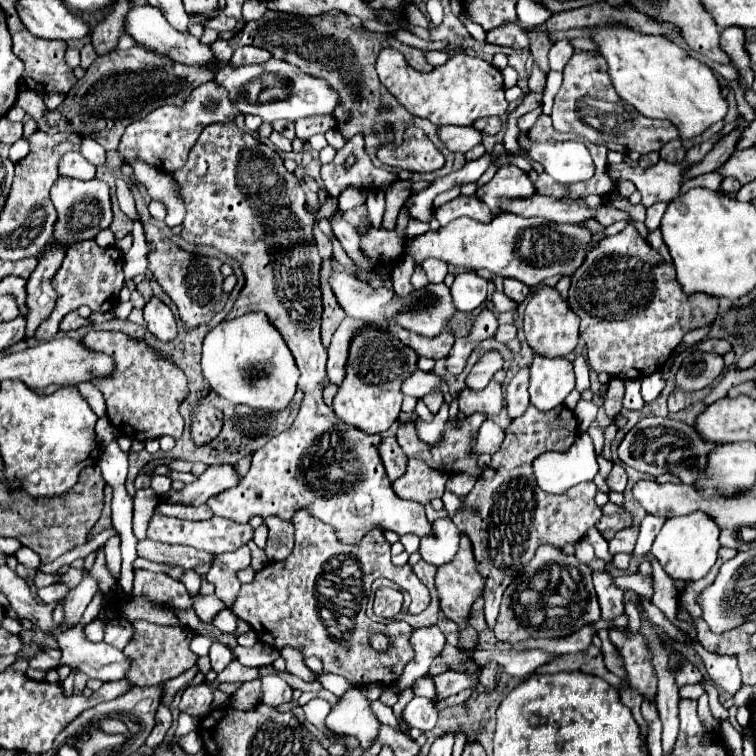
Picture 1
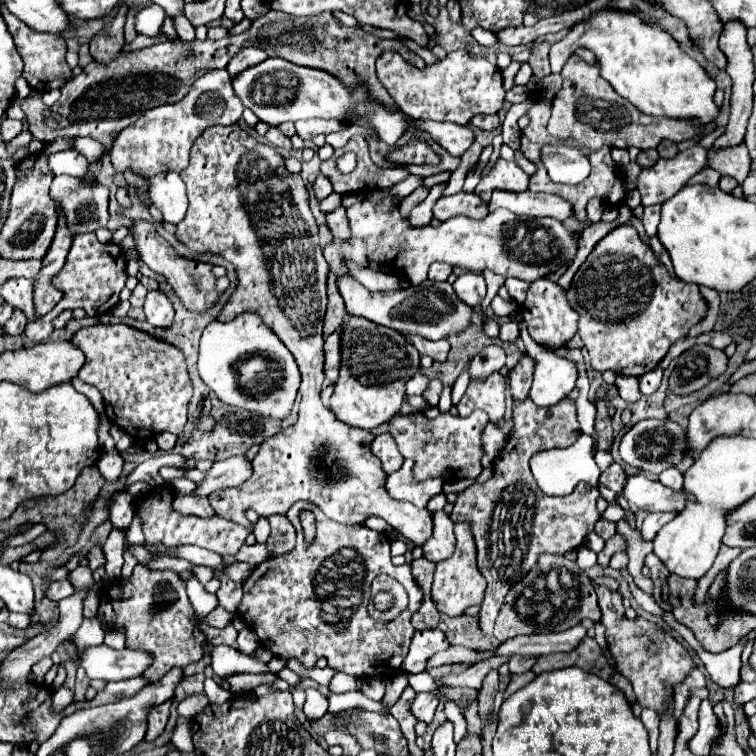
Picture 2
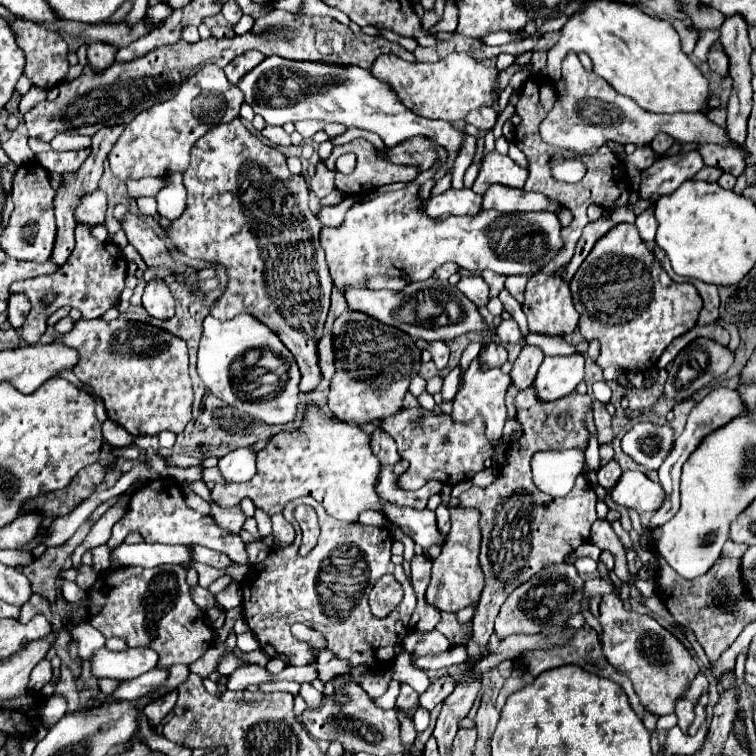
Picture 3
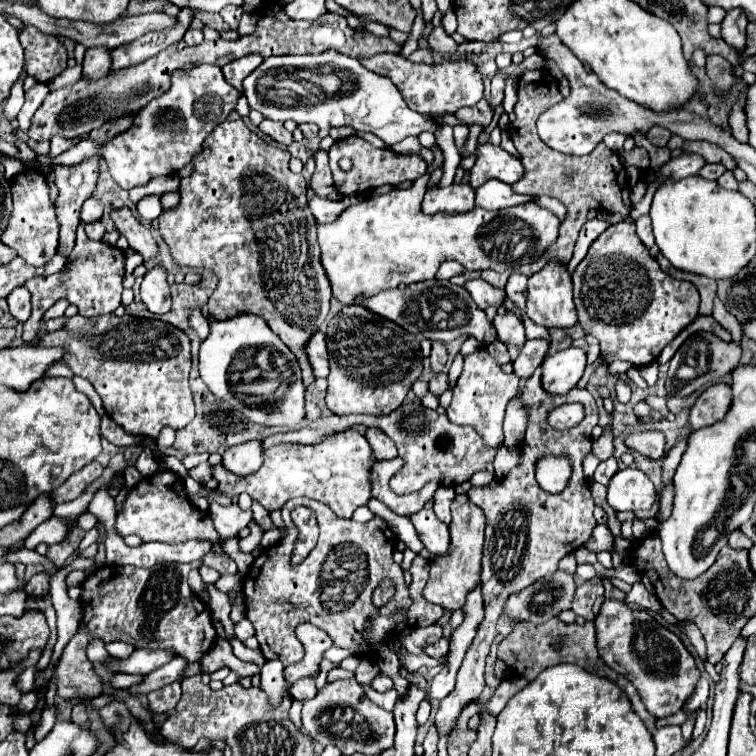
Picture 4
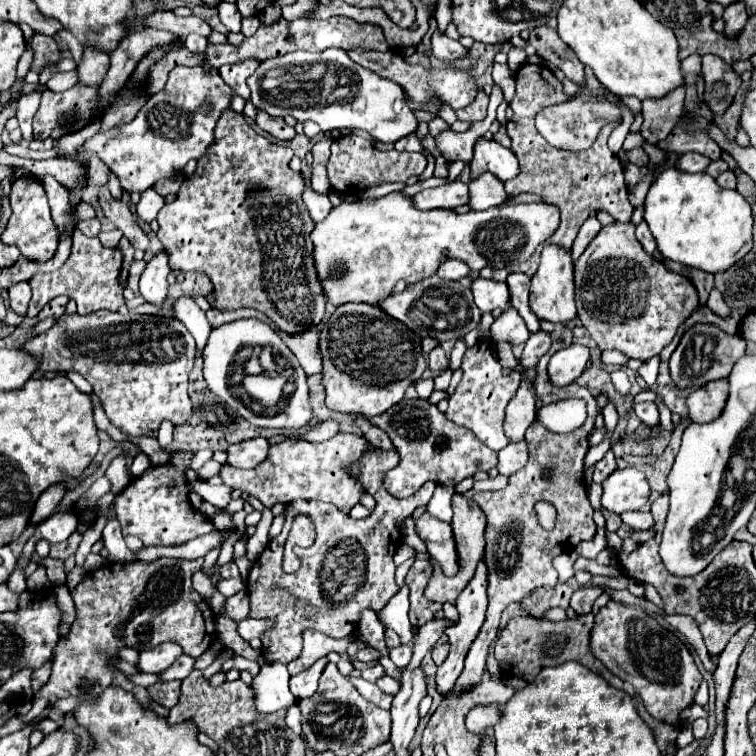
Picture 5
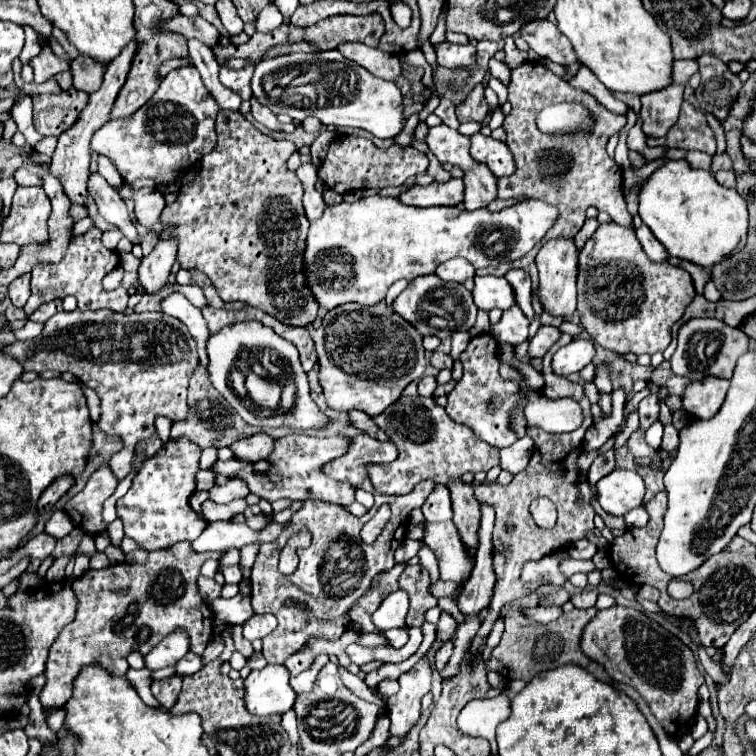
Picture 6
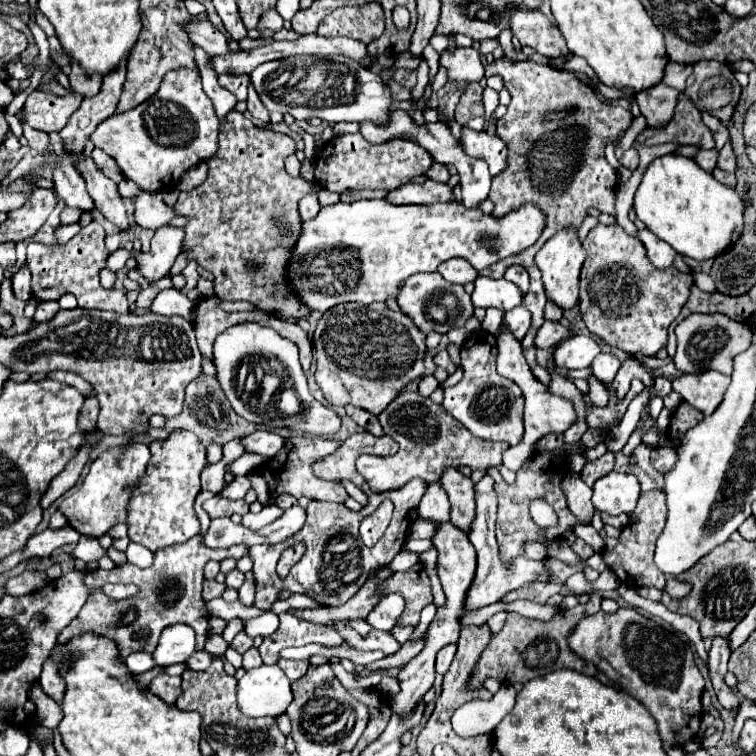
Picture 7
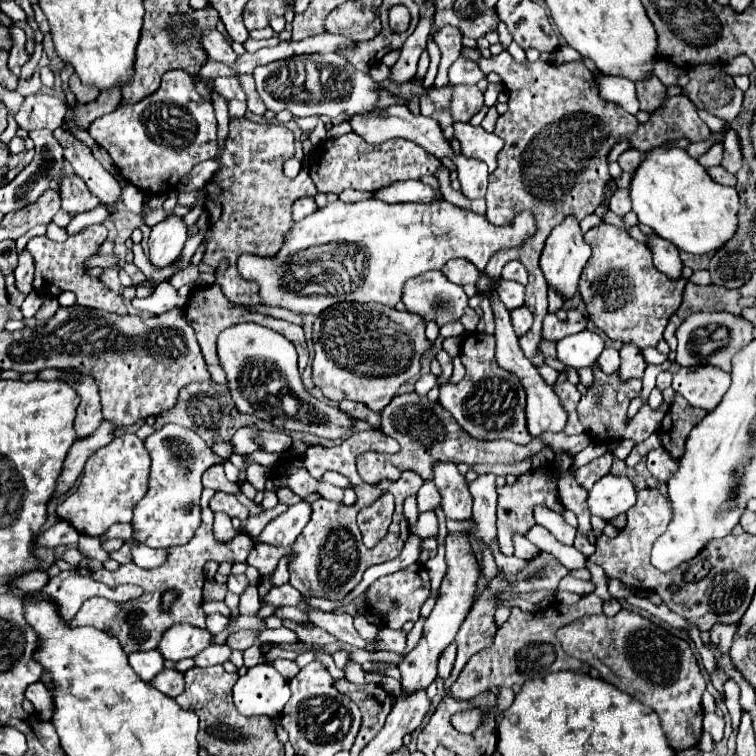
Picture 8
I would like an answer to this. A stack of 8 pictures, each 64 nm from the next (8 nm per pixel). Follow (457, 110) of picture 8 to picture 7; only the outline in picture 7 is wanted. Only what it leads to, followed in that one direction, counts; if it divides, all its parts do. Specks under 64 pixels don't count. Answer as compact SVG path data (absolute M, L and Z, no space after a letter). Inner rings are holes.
M468 86L466 92L460 98L460 104L456 106L456 122L466 124L470 118L484 116L484 104L482 104L482 86Z

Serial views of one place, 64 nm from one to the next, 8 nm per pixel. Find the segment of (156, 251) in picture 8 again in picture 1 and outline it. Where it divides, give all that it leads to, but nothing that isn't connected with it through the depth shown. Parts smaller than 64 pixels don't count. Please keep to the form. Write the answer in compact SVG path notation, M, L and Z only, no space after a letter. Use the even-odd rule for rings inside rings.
M152 298L144 306L144 320L148 324L148 330L162 342L170 342L178 336L178 324L172 310L158 298Z

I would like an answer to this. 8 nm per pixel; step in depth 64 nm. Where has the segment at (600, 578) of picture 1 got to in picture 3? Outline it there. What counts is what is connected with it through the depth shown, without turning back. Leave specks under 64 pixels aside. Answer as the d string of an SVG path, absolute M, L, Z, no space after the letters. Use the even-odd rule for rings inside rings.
M614 592L602 596L600 624L604 628L602 636L604 656L620 674L632 680L640 704L656 716L672 714L674 702L684 694L684 688L688 688L692 676L700 672L690 652L682 646L682 642L676 636L662 628L654 618L638 612L628 612L620 596Z

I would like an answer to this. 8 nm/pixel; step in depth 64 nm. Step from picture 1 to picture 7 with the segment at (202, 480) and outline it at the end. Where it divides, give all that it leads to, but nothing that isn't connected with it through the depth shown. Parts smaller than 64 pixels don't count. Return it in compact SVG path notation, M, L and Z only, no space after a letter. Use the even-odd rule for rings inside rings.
M258 430L258 432L242 438L244 452L260 454L260 456L276 456L276 452L280 450L280 444L284 444L284 438L280 434L268 432L268 430Z

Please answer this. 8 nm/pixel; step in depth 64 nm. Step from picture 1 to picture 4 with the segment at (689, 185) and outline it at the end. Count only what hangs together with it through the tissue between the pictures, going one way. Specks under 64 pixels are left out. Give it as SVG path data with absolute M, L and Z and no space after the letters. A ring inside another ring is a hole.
M706 164L706 166L698 172L698 176L706 178L706 180L718 180L724 172L726 172L726 168L724 168L722 164Z

